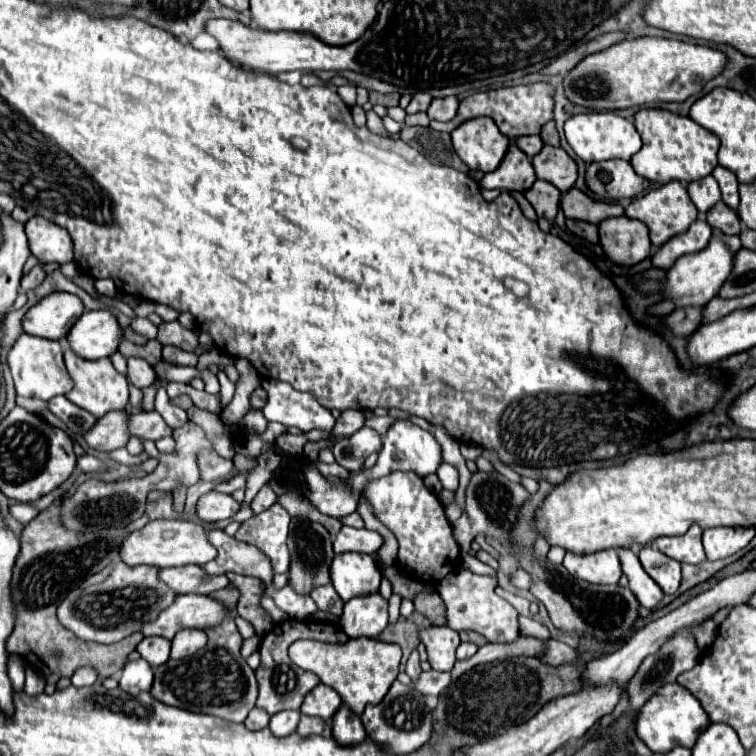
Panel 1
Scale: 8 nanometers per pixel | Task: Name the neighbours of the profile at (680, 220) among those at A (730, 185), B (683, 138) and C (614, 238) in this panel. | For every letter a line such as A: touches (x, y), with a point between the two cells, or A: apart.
A: apart
B: touches (673, 180)
C: touches (642, 222)

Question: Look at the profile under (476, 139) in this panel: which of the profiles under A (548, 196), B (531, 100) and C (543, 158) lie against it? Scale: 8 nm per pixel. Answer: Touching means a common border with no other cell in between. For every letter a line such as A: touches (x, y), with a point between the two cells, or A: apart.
A: apart
B: touches (490, 118)
C: apart

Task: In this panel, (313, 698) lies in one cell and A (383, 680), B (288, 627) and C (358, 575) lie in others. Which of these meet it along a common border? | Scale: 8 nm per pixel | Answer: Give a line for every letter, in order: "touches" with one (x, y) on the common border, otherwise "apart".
A: touches (333, 689)
B: touches (307, 694)
C: apart

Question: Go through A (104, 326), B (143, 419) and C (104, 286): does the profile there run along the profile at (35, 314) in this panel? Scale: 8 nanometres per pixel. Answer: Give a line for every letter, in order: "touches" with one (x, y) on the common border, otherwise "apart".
A: touches (73, 324)
B: apart
C: apart

